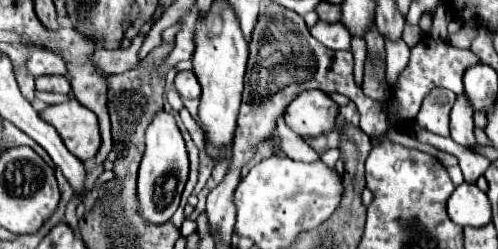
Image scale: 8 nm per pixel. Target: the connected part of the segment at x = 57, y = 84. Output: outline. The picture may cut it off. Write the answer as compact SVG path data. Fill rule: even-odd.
M36 77L36 89L68 95L70 93L70 81L68 81L68 77Z

